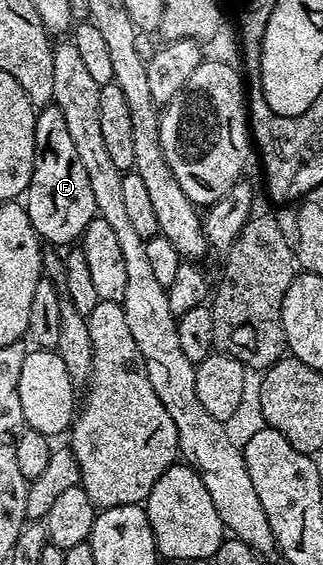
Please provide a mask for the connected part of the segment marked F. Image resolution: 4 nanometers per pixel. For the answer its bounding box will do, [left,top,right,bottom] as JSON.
[24,104,97,248]

